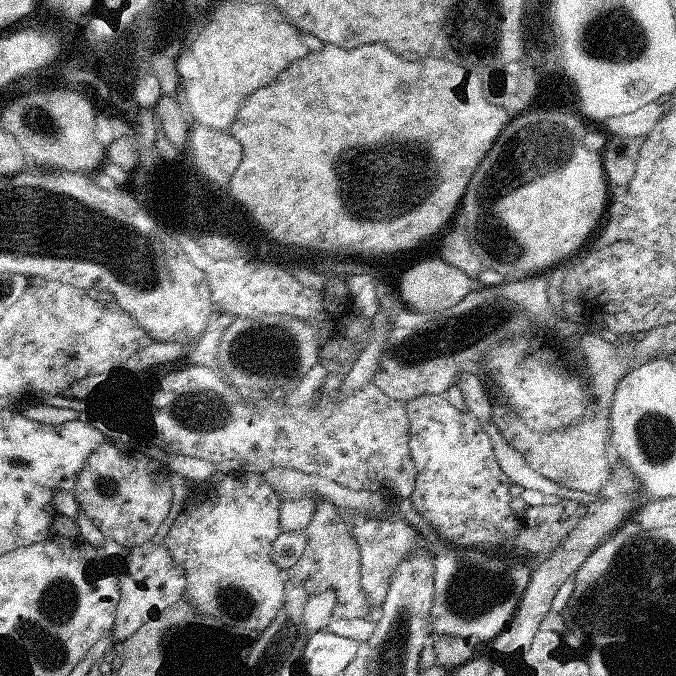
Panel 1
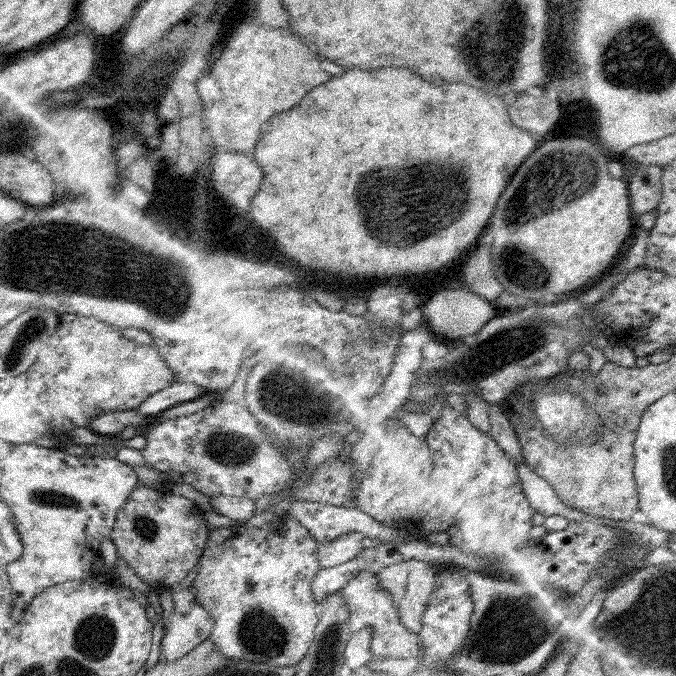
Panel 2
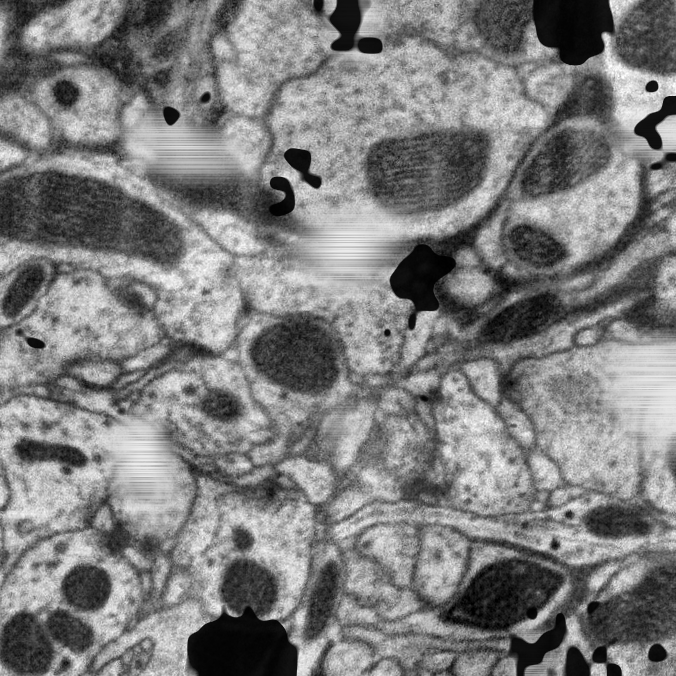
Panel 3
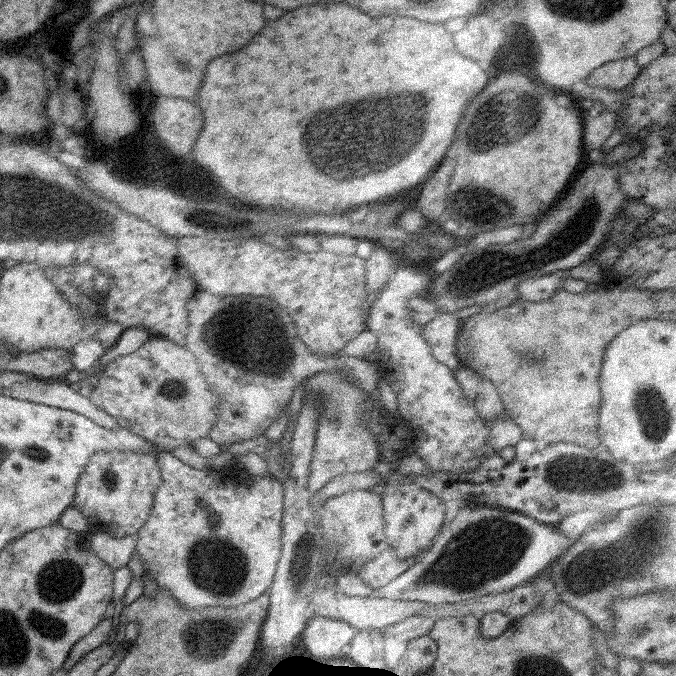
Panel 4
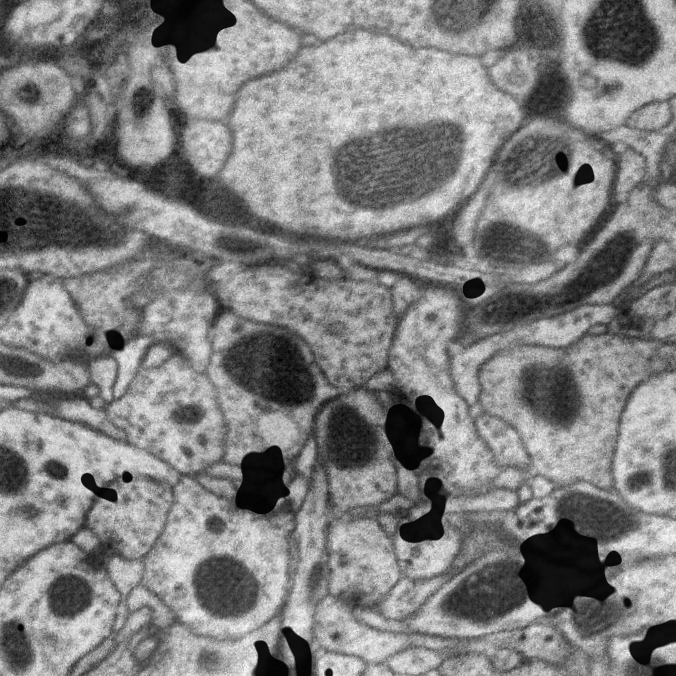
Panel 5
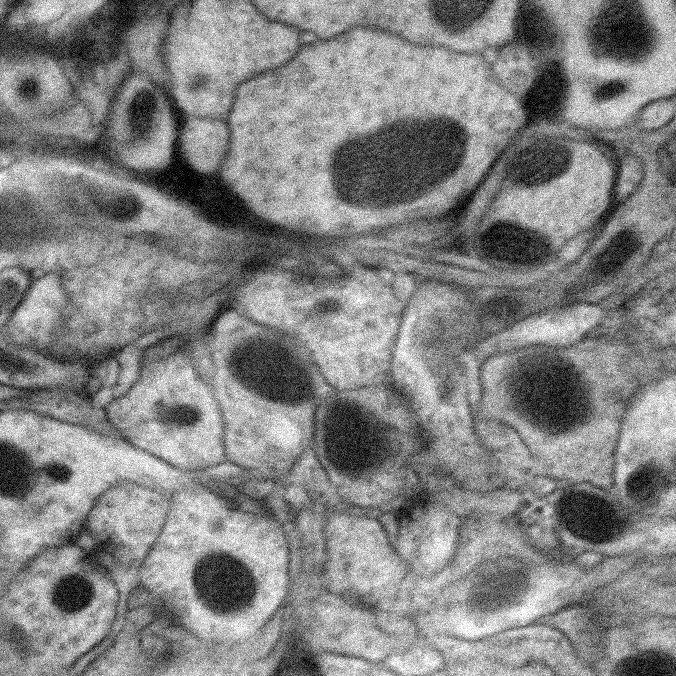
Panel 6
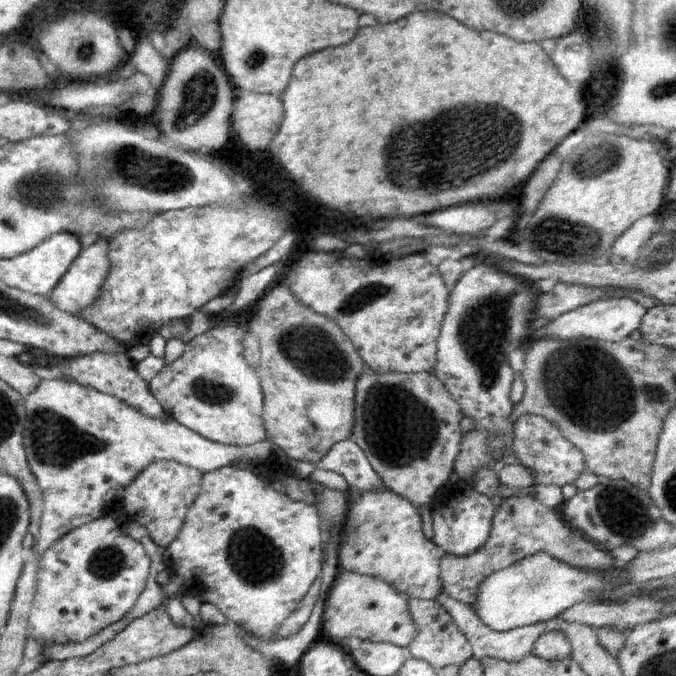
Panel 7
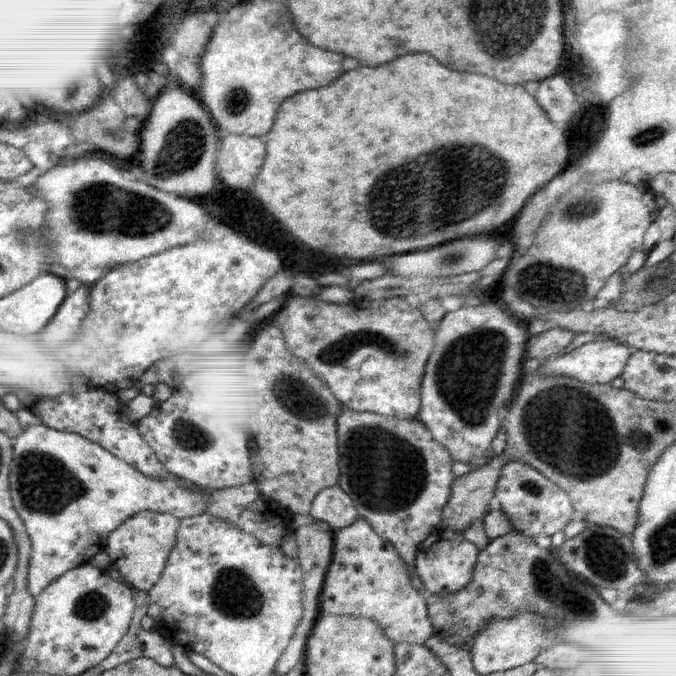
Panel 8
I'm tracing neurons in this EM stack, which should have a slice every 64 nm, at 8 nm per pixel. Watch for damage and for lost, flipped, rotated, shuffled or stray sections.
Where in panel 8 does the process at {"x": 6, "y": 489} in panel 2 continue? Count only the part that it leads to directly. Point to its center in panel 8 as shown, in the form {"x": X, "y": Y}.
{"x": 73, "y": 494}

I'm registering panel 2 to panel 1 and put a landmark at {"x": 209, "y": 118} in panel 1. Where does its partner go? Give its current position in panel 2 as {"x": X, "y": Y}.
{"x": 232, "y": 144}

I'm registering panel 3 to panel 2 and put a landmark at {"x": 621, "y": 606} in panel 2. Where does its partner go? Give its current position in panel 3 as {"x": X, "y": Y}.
{"x": 621, "y": 584}

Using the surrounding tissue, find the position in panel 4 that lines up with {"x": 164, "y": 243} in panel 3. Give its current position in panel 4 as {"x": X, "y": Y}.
{"x": 108, "y": 233}

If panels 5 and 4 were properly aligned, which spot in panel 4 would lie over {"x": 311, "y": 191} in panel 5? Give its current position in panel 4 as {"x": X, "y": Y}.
{"x": 282, "y": 163}

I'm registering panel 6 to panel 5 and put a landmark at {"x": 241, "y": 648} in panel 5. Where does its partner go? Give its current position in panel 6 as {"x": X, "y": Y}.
{"x": 241, "y": 648}

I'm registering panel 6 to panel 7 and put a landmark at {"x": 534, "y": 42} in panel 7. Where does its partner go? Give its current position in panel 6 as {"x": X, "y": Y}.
{"x": 475, "y": 50}

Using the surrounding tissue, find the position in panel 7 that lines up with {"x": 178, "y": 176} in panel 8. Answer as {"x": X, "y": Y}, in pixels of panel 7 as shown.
{"x": 195, "y": 132}

